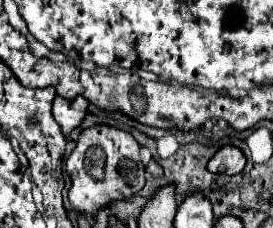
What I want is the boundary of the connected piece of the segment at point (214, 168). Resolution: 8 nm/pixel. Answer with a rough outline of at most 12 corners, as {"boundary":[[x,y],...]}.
{"boundary":[[224,145],[208,163],[210,173],[236,175],[246,159]]}

